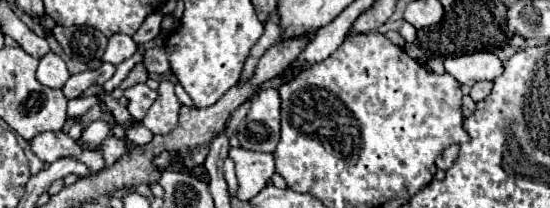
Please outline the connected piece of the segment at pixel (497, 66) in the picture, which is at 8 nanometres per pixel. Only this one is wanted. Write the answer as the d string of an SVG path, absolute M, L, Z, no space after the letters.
M492 51L449 56L444 61L444 67L460 85L466 87L472 87L478 81L494 81L504 71L504 63Z

